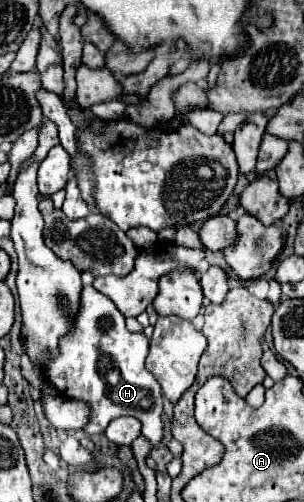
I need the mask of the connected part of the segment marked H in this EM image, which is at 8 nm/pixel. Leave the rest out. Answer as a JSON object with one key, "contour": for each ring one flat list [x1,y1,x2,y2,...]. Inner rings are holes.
{"contour":[[83,286,79,312,71,320,69,332,59,338,57,356,49,354,43,360,43,366,49,382,63,396,81,400,89,406,91,414,89,422,83,426,85,434,103,434,113,418,135,416,141,422,141,434,157,446,163,436,163,394,159,390,159,382,155,382,153,374,145,370,147,352,147,336,129,332,119,308,115,308,115,304,93,286],[105,354,109,356,107,364]]}

